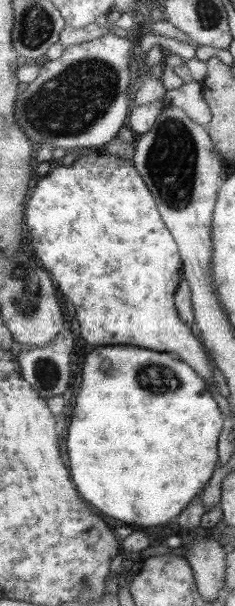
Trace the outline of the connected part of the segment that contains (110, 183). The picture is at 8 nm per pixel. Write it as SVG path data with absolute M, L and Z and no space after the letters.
M98 150L97 155L81 156L81 159L75 159L71 166L65 166L57 161L57 166L51 169L40 181L38 181L33 190L33 195L29 196L28 203L28 229L31 235L31 245L35 248L37 257L41 263L53 274L53 279L57 280L58 292L63 296L68 306L75 305L77 309L77 319L81 325L80 331L83 339L91 345L129 345L142 348L149 348L151 351L168 352L169 354L178 354L179 358L194 368L201 376L205 377L205 383L213 383L213 372L210 366L210 359L207 359L206 349L199 343L197 337L193 337L191 329L179 319L178 311L175 311L174 297L177 292L177 285L181 281L181 259L179 259L179 250L171 232L163 223L163 218L155 204L155 198L152 196L152 190L147 189L148 184L144 182L143 176L136 170L134 160L122 158L121 156L111 155L105 150Z

